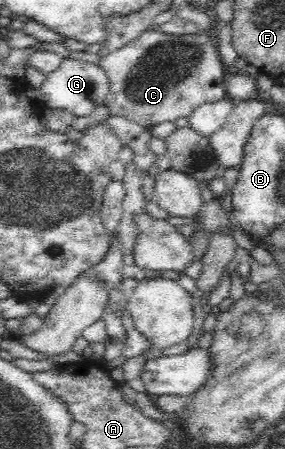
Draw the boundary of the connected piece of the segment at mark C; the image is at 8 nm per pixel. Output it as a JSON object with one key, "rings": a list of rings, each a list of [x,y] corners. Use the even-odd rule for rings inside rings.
{"rings":[[[158,29],[144,31],[140,36],[112,51],[98,62],[109,81],[106,106],[109,118],[132,120],[145,132],[151,132],[164,122],[176,123],[179,118],[189,119],[198,108],[226,98],[225,66],[218,55],[216,44],[206,35],[172,36]]]}

